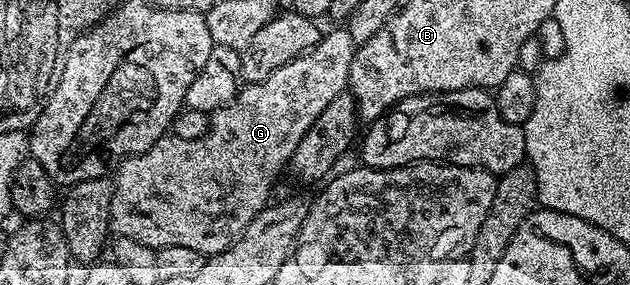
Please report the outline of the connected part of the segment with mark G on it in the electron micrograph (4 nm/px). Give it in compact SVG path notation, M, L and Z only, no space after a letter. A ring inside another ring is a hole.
M336 26L333 32L325 31L318 43L309 52L304 52L298 58L286 62L286 66L278 66L278 70L274 70L274 74L270 74L262 82L245 83L229 104L211 113L208 130L200 139L187 140L186 138L178 138L174 134L165 134L157 144L150 146L150 150L139 152L137 156L129 156L127 160L120 161L114 172L114 183L112 186L111 231L116 236L125 236L134 242L144 244L148 248L186 246L189 250L198 250L205 258L217 256L218 253L226 251L243 234L246 226L250 226L252 219L263 208L268 207L270 203L268 195L272 192L272 183L275 182L276 175L283 168L285 171L286 165L292 159L294 150L298 150L298 142L302 142L302 134L306 134L306 130L310 130L310 126L314 126L314 122L318 122L318 114L322 114L322 110L326 110L326 106L330 106L330 101L338 98L338 94L346 91L348 79L350 78L350 66L354 62L354 54L357 47L358 45L354 42L354 38L350 38L347 27Z

